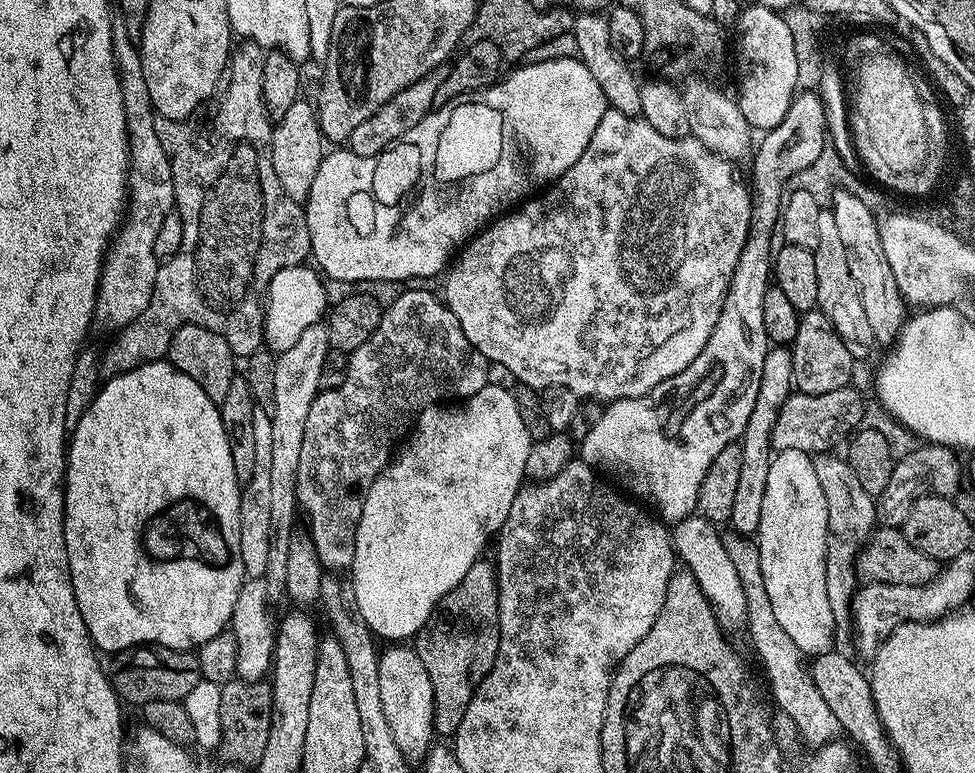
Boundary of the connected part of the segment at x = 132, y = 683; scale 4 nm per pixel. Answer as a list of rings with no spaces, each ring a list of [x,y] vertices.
[[[160,644],[127,648],[125,652],[117,652],[107,661],[108,681],[125,705],[143,706],[150,702],[181,702],[198,686],[202,679],[200,674],[200,657],[195,651],[182,648],[164,648]]]

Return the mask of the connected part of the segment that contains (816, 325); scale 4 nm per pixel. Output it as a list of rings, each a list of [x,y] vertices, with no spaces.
[[[813,310],[801,315],[798,334],[790,346],[792,353],[792,383],[795,391],[806,394],[830,394],[830,390],[842,390],[852,381],[854,361],[846,342],[832,328],[830,318],[825,312]]]

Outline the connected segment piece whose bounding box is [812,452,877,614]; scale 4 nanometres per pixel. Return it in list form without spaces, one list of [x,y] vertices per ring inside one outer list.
[[[817,452],[812,456],[812,465],[814,474],[822,485],[822,494],[826,494],[826,518],[828,519],[824,559],[826,594],[830,598],[830,610],[834,610],[837,614],[844,614],[849,611],[850,597],[858,584],[856,558],[877,527],[876,500],[866,490],[862,490],[862,482],[858,482],[858,474],[854,474],[847,459],[843,455],[836,455],[832,452]]]

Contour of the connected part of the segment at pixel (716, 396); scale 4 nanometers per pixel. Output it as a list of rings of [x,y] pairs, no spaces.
[[[812,90],[797,91],[790,102],[790,110],[786,110],[786,118],[782,118],[782,122],[778,122],[776,128],[767,129],[763,133],[764,141],[755,145],[754,155],[751,157],[752,180],[750,179],[754,203],[748,241],[745,242],[742,254],[738,258],[738,266],[732,275],[728,292],[724,295],[718,322],[702,354],[698,354],[698,358],[694,358],[694,362],[690,362],[686,370],[654,386],[646,395],[629,400],[611,401],[603,409],[599,420],[590,426],[586,438],[578,444],[579,459],[597,473],[603,474],[609,481],[617,480],[612,482],[619,485],[625,493],[633,492],[628,494],[637,501],[645,505],[653,504],[648,506],[654,509],[655,515],[661,521],[679,522],[697,511],[696,495],[702,486],[702,478],[706,478],[706,470],[710,470],[710,462],[714,462],[714,458],[718,458],[718,454],[722,454],[722,450],[726,450],[728,444],[737,443],[744,435],[746,422],[750,422],[750,410],[754,410],[758,386],[762,382],[762,362],[766,362],[766,354],[770,347],[766,322],[762,319],[762,302],[766,302],[766,290],[770,286],[772,276],[772,232],[774,236],[778,228],[780,209],[786,199],[786,189],[811,164],[818,162],[829,139],[828,116],[824,113],[823,102],[815,95],[817,93]]]

